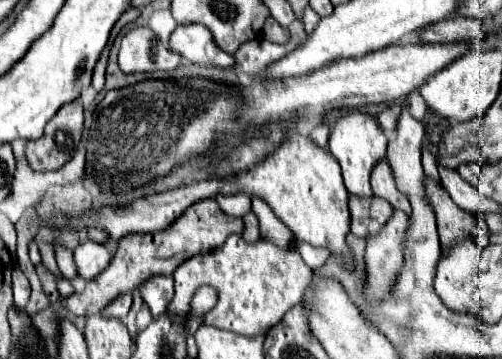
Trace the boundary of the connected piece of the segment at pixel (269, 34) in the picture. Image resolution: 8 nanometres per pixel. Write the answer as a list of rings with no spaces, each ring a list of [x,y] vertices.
[[[269,17],[263,27],[263,37],[273,43],[285,43],[285,41],[289,41],[289,31],[283,29],[273,17]]]

